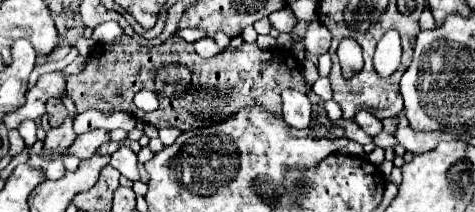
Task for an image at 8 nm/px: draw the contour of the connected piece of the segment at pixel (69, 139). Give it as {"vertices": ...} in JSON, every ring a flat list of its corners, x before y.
{"vertices":[[69,116,69,118,65,118,65,122,61,126,51,128,47,132,47,138,43,142,43,150,45,150,45,154,51,154,51,152,61,154,61,152,65,152,73,144,73,140,75,140,73,118]]}

